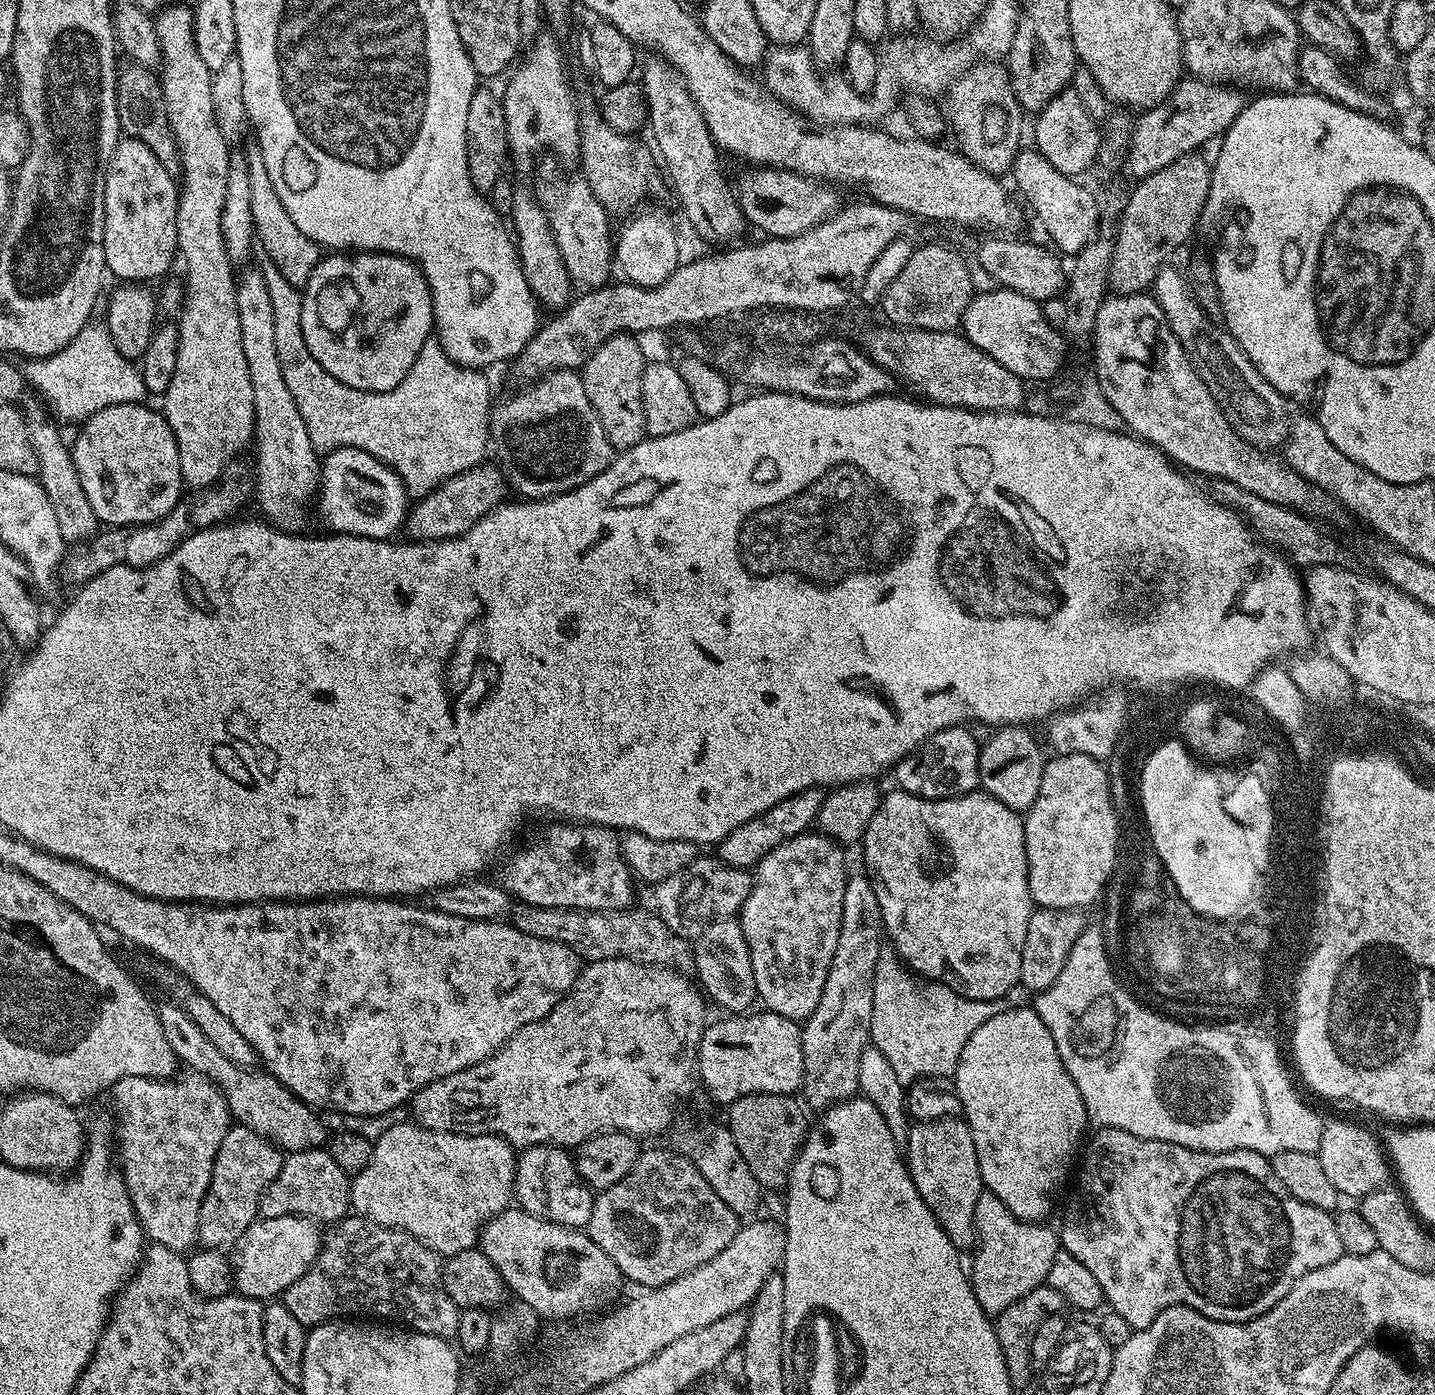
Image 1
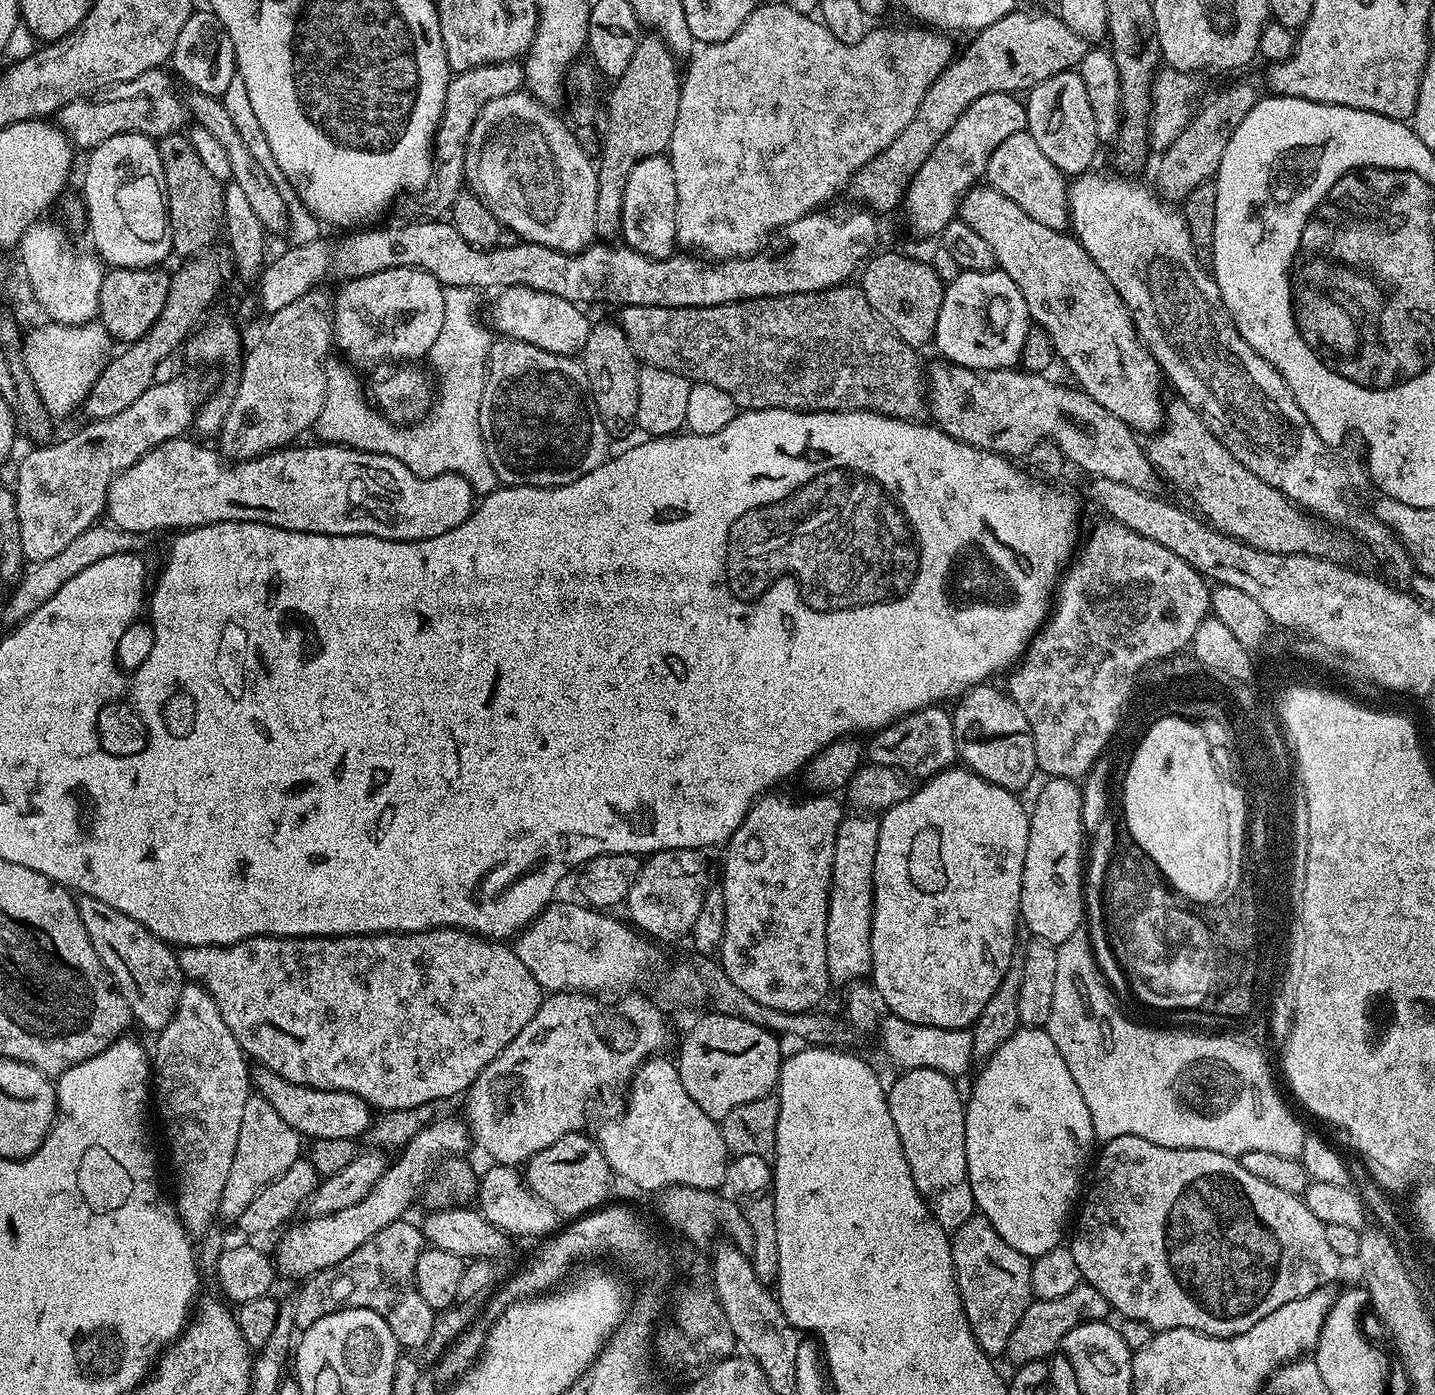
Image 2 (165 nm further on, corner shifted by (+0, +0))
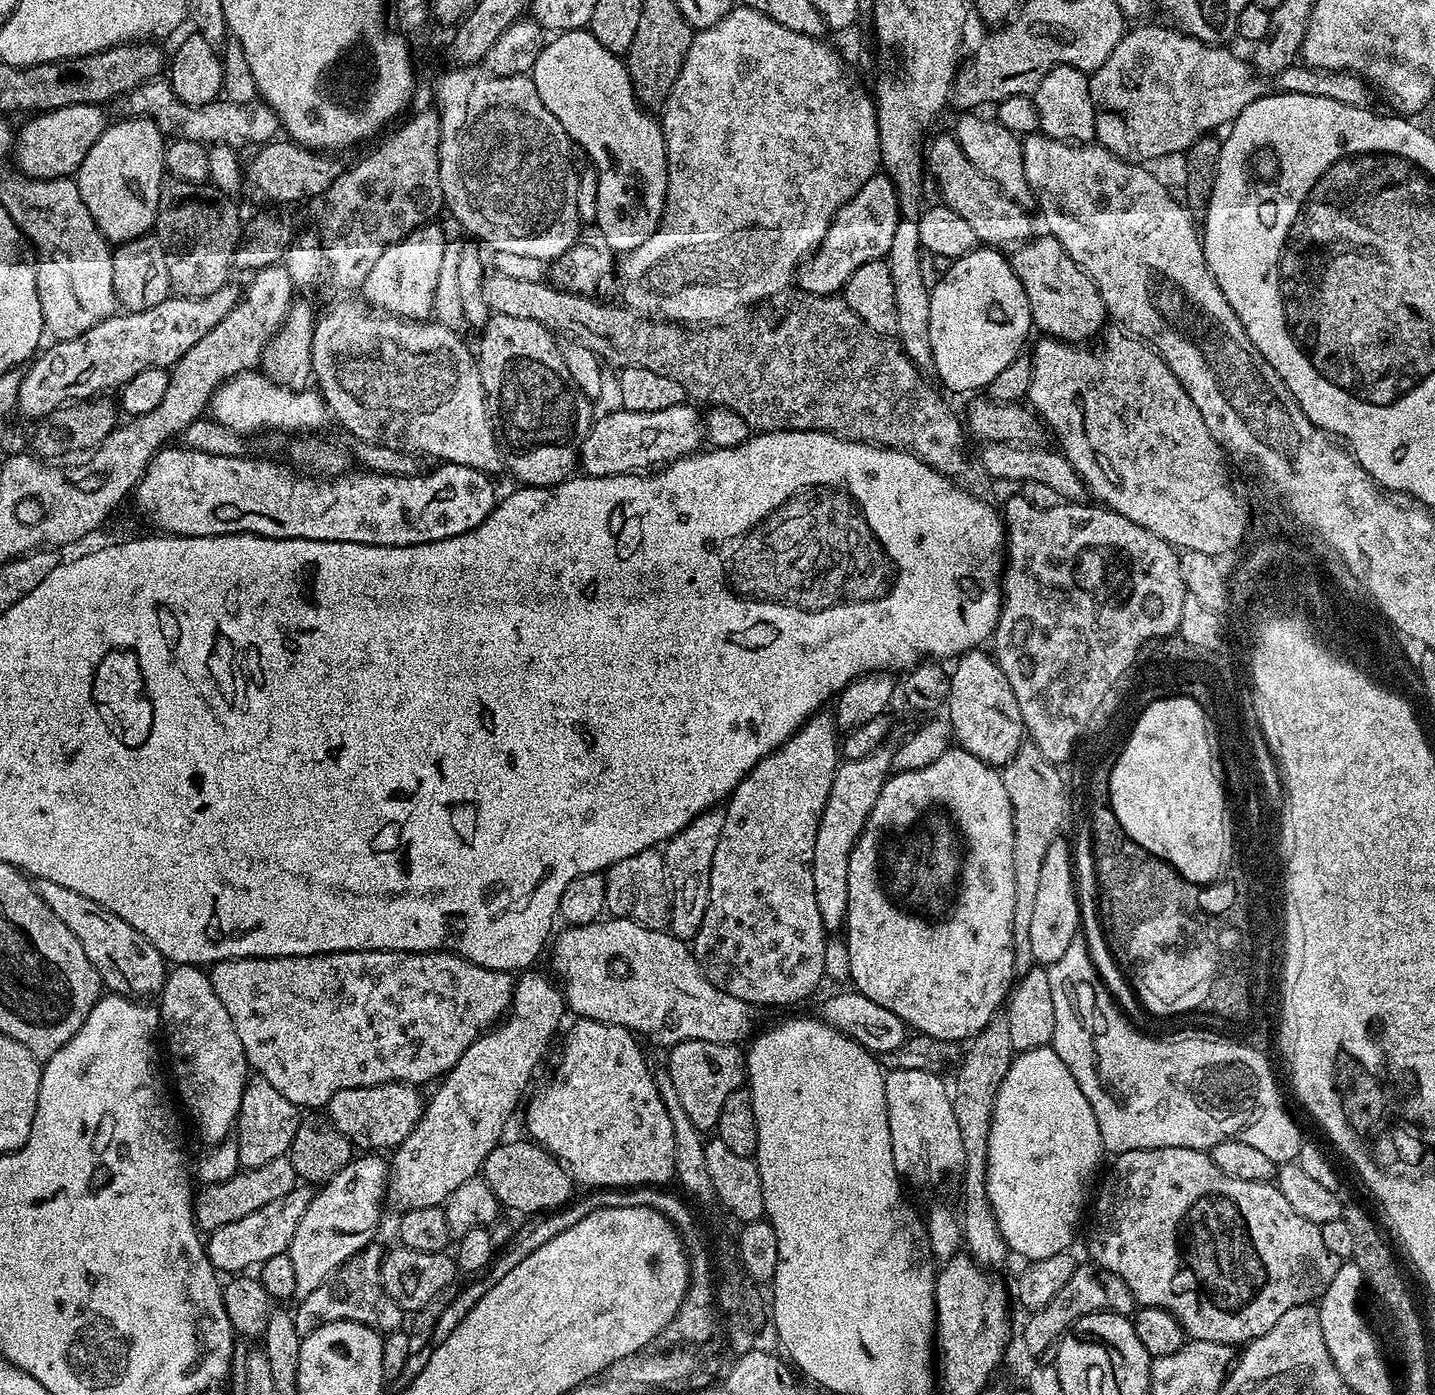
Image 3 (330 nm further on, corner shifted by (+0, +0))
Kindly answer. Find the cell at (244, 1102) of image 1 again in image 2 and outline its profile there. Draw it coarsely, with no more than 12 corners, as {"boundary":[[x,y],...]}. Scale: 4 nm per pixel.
{"boundary":[[81,895],[82,926],[132,1019],[158,1034],[186,977],[134,918]]}

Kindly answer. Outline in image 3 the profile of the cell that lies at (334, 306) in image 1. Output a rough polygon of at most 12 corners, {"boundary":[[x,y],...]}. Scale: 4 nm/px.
{"boundary":[[439,223],[391,244],[364,279],[373,309],[427,321],[446,241]]}

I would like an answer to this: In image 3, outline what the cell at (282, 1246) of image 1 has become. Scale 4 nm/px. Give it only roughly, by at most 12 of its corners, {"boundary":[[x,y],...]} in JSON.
{"boundary":[[528,970],[427,1097],[386,1200],[439,1208],[483,1169],[566,1013]]}

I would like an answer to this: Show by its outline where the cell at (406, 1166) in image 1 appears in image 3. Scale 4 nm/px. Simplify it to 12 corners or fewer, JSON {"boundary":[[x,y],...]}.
{"boundary":[[298,1186],[211,1229],[217,1273],[244,1274],[287,1253],[314,1195]]}

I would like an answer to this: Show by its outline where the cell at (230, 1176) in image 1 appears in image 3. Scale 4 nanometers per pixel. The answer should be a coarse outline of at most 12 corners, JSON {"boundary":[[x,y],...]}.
{"boundary":[[266,1078],[244,1086],[241,1169],[287,1156],[302,1112]]}

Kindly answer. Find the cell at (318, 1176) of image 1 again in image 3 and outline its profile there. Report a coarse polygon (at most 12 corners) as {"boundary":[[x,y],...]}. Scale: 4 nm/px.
{"boundary":[[287,1156],[194,1196],[201,1229],[220,1228],[297,1187]]}

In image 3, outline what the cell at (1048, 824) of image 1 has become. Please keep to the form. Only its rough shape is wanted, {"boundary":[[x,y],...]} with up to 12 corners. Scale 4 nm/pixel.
{"boundary":[[1069,841],[1042,862],[1030,946],[1037,965],[1082,928]]}

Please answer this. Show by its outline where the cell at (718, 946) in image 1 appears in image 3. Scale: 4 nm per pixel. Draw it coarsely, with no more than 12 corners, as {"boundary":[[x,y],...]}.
{"boundary":[[724,808],[663,845],[670,931],[691,942],[710,902]]}

